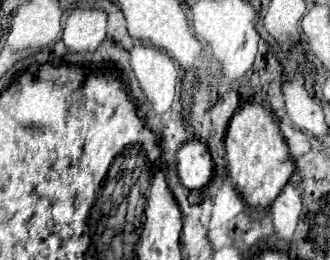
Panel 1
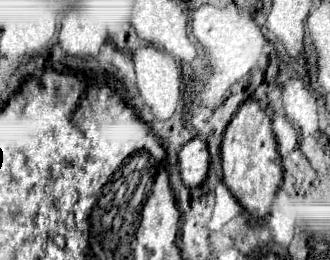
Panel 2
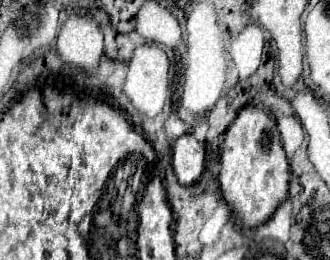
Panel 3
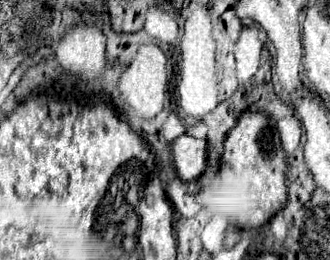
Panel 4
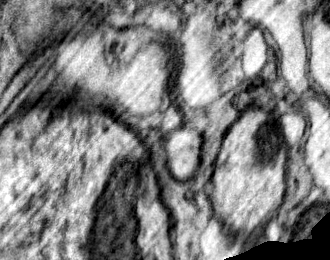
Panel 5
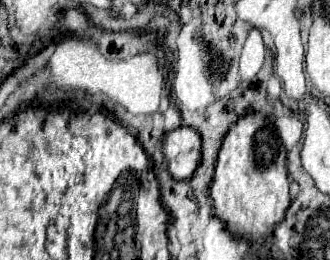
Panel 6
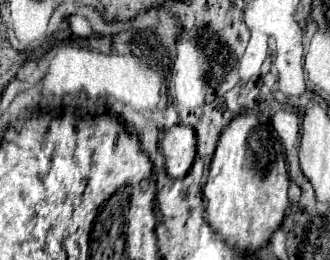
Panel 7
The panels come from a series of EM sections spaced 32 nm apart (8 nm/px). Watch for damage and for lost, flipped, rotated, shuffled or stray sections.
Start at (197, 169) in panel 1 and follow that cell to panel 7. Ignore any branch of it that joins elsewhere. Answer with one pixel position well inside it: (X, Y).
(179, 146)

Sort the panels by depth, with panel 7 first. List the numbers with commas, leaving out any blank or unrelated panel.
7, 6, 5, 4, 3, 2, 1

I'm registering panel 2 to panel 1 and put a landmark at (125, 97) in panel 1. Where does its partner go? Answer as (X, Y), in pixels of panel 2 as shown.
(128, 104)

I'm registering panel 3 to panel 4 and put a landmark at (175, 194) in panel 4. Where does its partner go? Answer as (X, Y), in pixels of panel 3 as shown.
(172, 195)

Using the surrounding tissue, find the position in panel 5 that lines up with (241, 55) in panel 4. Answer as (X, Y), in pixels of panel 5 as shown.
(246, 52)

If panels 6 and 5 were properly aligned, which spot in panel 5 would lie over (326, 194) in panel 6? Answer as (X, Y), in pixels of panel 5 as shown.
(321, 190)

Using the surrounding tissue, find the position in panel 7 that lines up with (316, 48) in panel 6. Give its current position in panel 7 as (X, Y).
(316, 50)

